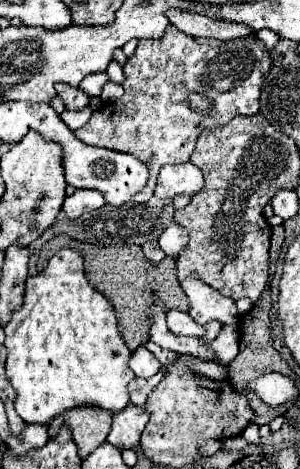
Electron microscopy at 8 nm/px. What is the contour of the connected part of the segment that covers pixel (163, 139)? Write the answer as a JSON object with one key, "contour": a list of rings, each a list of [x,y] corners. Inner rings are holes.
{"contour":[[[169,25],[161,39],[139,41],[133,57],[123,67],[123,97],[95,111],[87,125],[75,131],[75,137],[93,147],[101,147],[103,143],[103,147],[111,151],[131,151],[139,161],[149,163],[151,179],[145,189],[135,195],[135,203],[145,203],[153,197],[159,169],[167,163],[187,163],[205,127],[215,129],[227,125],[237,115],[259,113],[259,95],[269,69],[269,51],[255,35],[231,41],[197,39]],[[189,91],[209,95],[215,103],[213,113],[197,115],[197,111],[189,111]]]}

